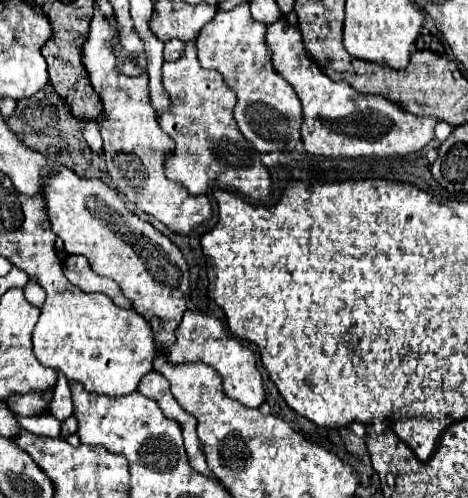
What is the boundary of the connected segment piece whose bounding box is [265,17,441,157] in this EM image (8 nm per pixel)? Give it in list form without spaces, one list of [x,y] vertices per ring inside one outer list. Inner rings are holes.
[[[285,17],[267,27],[265,41],[273,53],[275,71],[291,83],[301,99],[301,139],[307,153],[321,157],[403,157],[421,151],[435,139],[435,125],[441,123],[439,117],[411,115],[381,95],[361,95],[349,87],[349,83],[335,83],[321,73],[321,69],[307,57],[299,29]]]

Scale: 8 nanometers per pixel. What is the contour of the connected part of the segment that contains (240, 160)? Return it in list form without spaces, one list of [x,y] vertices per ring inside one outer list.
[[[195,41],[185,43],[181,59],[163,63],[163,87],[171,97],[171,109],[159,115],[159,125],[177,145],[165,167],[167,177],[181,183],[191,195],[205,195],[215,187],[267,201],[271,197],[271,177],[261,163],[261,153],[247,143],[233,119],[237,95],[223,81],[221,73],[201,69]]]

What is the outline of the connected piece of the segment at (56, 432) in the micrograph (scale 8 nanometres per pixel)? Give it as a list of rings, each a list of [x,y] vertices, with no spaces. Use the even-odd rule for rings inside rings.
[[[43,413],[39,417],[17,417],[17,423],[21,429],[31,431],[35,435],[47,435],[47,437],[59,437],[61,435],[61,423],[55,421],[49,413]]]

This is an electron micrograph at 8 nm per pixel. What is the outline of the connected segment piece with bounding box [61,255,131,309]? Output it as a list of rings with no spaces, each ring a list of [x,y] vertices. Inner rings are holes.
[[[67,255],[61,265],[63,265],[65,277],[75,287],[79,287],[83,293],[103,291],[107,297],[113,299],[113,303],[117,307],[131,309],[129,299],[125,299],[125,295],[121,293],[119,285],[115,281],[111,281],[111,279],[105,279],[105,277],[99,277],[97,273],[93,273],[93,269],[89,267],[89,261],[85,257],[81,257],[81,255]]]

